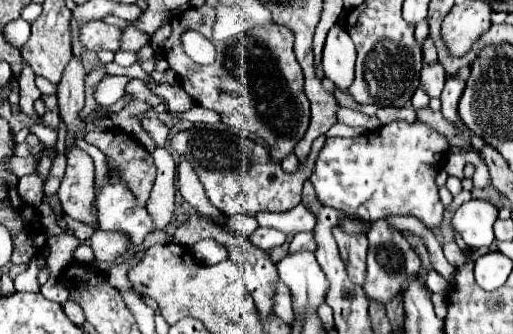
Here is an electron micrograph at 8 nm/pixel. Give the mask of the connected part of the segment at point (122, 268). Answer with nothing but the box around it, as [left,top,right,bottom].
[107,252,143,291]

